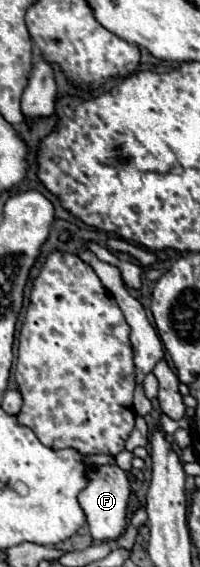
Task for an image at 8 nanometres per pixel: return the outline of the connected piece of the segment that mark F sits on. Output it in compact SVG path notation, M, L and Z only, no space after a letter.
M95 465L87 471L87 487L79 493L79 505L85 511L89 531L95 539L117 539L127 525L127 501L131 495L127 475L117 465Z

